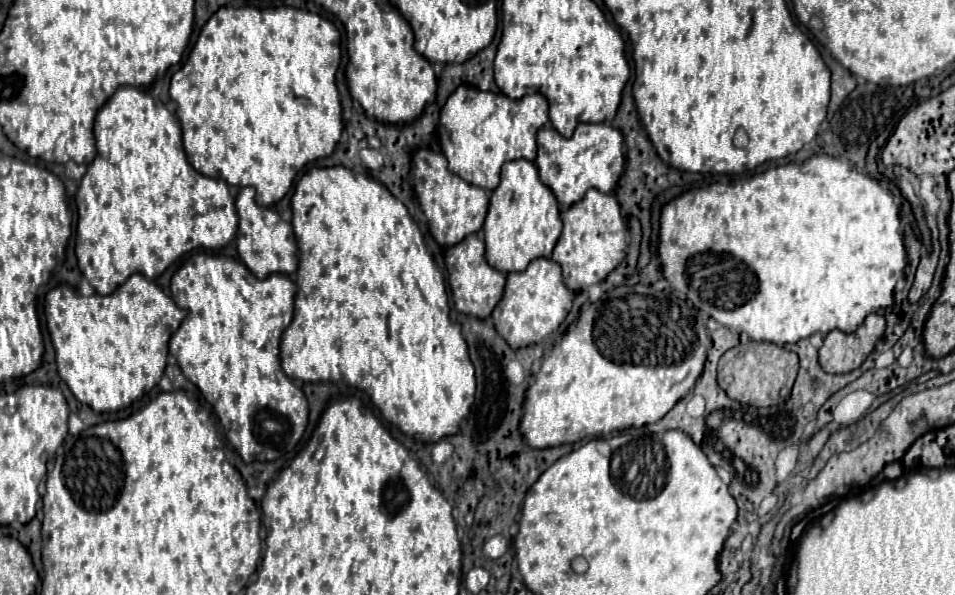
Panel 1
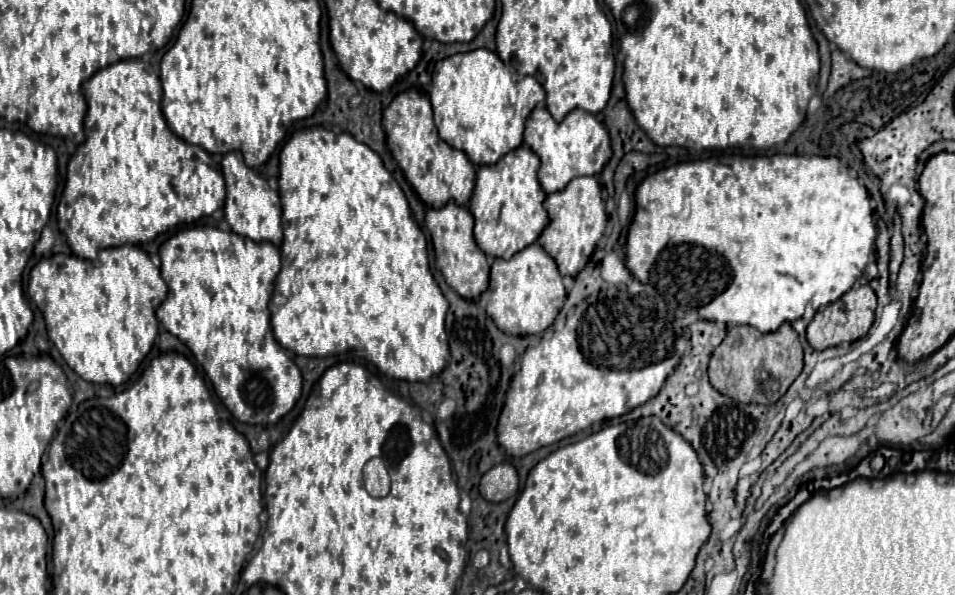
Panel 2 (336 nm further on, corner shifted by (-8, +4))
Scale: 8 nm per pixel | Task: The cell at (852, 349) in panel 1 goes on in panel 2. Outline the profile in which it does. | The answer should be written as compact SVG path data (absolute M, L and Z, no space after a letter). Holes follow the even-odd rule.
M861 285L859 289L847 291L841 299L837 299L835 303L829 303L823 311L819 309L815 313L813 321L807 325L809 345L815 347L817 351L823 351L823 349L837 347L841 343L853 343L853 341L865 337L875 319L875 305L877 305L877 299L875 299L875 293L871 287Z

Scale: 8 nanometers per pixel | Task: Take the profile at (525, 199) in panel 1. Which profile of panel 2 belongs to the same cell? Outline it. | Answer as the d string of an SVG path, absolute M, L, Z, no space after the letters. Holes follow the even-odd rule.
M527 145L509 151L493 165L481 165L477 169L469 211L475 219L475 241L487 257L511 259L517 251L535 243L549 223L543 209L545 191L537 181L537 171L539 157Z

